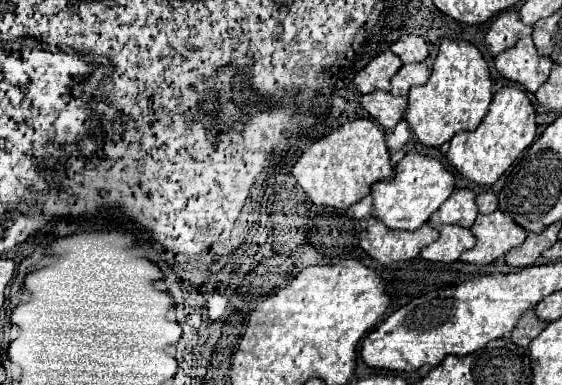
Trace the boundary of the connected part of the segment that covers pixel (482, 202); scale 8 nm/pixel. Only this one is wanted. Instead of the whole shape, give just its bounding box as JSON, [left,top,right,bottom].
[477,190,497,214]

